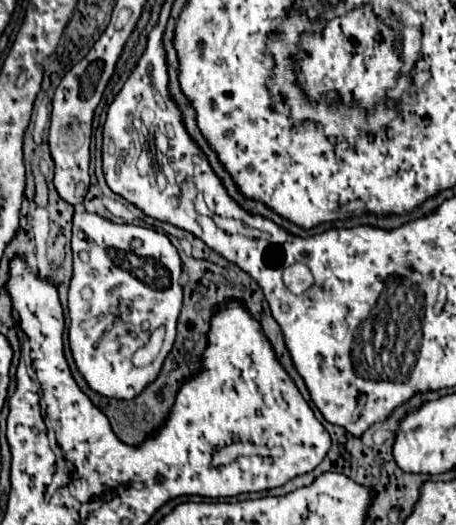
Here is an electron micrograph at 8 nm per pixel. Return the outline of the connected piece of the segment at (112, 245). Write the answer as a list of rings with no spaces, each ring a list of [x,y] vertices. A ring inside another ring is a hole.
[[[87,211],[74,215],[72,251],[74,275],[68,291],[68,334],[76,367],[92,391],[112,399],[134,399],[158,377],[174,345],[176,321],[182,307],[178,251],[170,239],[158,231],[136,225],[116,225]],[[86,287],[92,291],[86,291]],[[114,323],[122,323],[122,333],[134,335],[122,335],[120,339]],[[160,325],[166,327],[160,357],[148,367],[136,369],[130,361],[134,351],[124,345],[132,345],[132,349],[138,347],[138,331],[142,331],[142,343],[146,343],[148,335]]]

